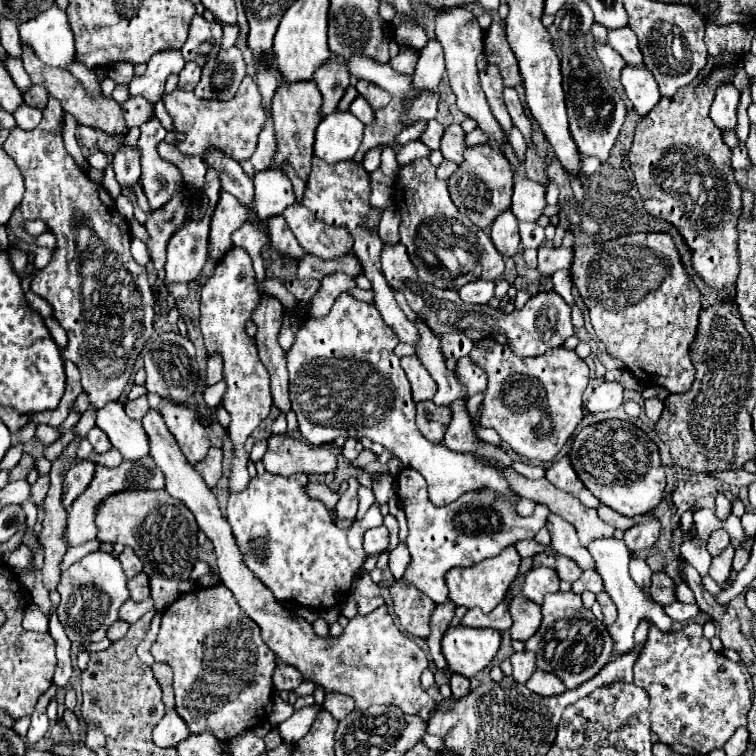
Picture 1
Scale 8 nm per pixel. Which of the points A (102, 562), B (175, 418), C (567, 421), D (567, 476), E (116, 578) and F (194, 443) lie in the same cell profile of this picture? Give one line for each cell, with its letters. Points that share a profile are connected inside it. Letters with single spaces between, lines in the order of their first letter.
A E
B F
C
D

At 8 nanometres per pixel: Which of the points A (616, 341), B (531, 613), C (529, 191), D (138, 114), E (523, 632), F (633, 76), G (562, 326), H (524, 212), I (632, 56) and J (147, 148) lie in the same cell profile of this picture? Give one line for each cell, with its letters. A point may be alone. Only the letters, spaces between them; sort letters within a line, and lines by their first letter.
A
B E
C H
D
F
G
I
J

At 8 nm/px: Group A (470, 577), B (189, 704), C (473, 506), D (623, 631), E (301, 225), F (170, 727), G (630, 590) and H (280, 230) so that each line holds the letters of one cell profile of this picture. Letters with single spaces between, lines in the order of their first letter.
A
B
C
D G
E
F
H

